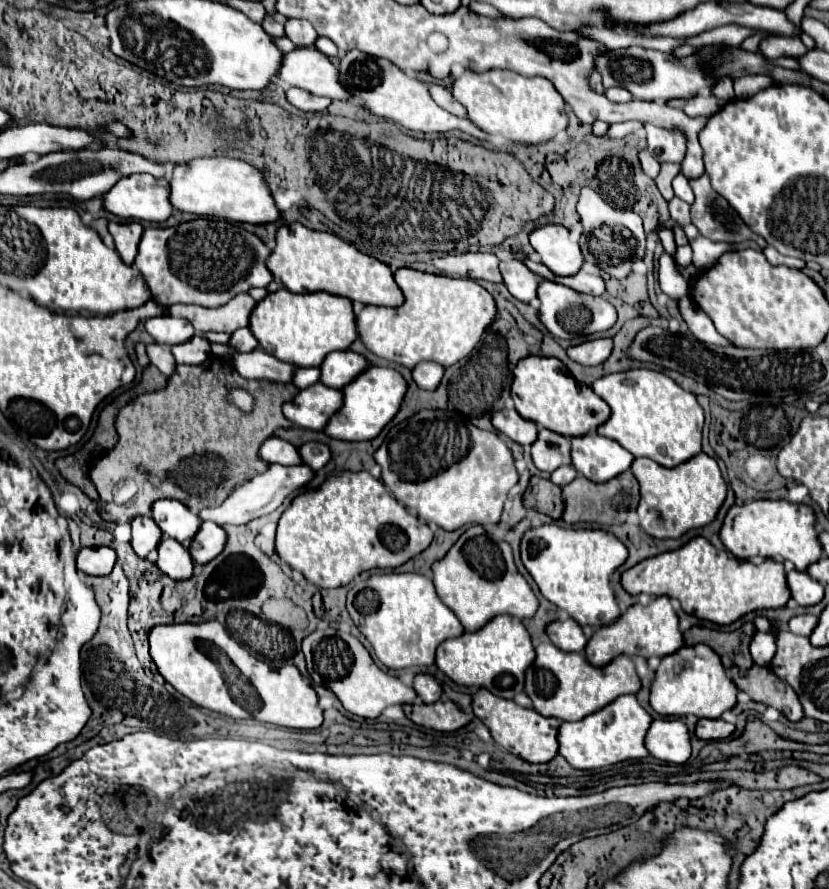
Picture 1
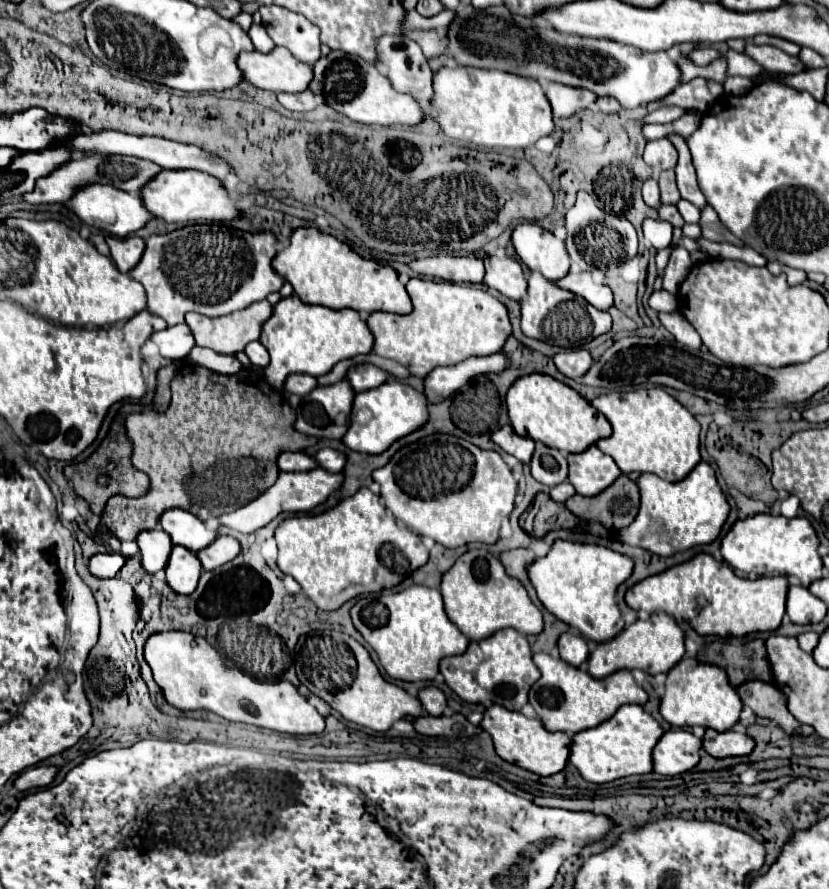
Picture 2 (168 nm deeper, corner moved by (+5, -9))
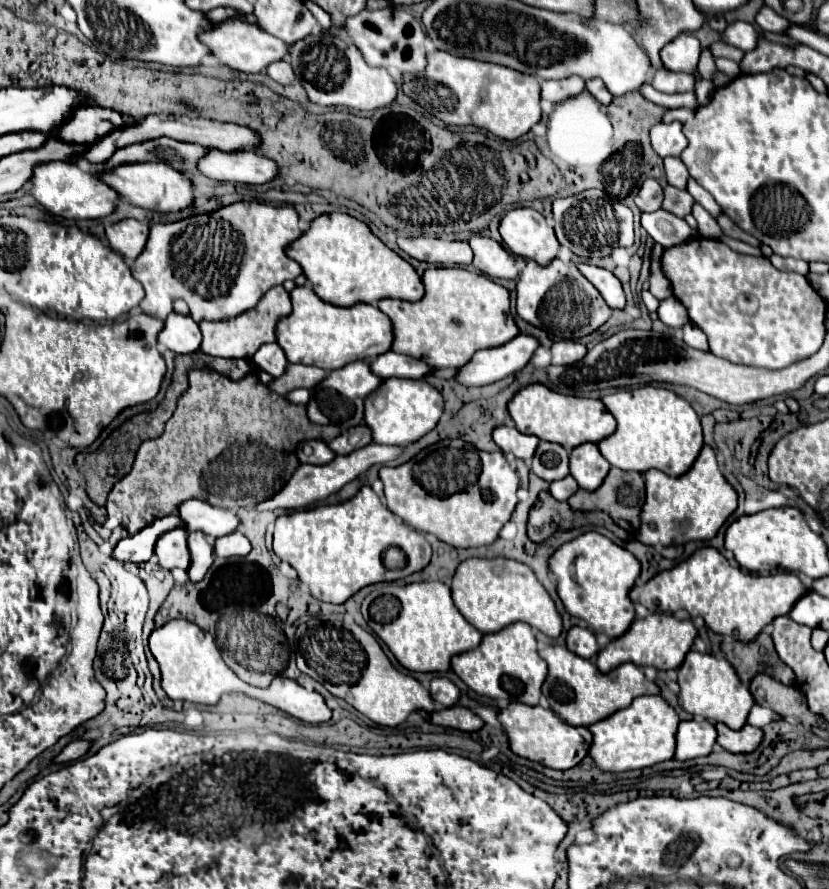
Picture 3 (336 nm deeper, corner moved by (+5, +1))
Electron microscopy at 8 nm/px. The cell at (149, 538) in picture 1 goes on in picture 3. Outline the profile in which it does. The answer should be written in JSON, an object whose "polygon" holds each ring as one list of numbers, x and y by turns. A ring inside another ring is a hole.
{"polygon":[[176,529,164,533,156,545,156,557,160,567,164,569,188,569,190,567,190,551,188,551,188,533,184,529]]}

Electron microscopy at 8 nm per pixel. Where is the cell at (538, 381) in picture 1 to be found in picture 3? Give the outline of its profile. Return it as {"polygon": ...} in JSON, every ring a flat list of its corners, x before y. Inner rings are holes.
{"polygon":[[540,383,520,389,510,401,508,409,520,433,536,435,542,441,558,443,564,449,574,449,582,443,598,443,616,431,616,421,602,401,560,395]]}

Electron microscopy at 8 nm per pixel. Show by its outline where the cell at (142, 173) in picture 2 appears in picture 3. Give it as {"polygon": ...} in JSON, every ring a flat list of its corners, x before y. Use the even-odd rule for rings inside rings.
{"polygon":[[158,137,152,141,142,141,142,143,134,143,128,147,118,149,110,161,106,161,104,165,94,165,92,173,98,175,106,169,118,167,122,163,134,163,134,161,162,161,168,163,170,167,174,167,176,171,194,171,198,169,198,161,208,153,206,147,196,145,196,143,182,143,170,137]]}

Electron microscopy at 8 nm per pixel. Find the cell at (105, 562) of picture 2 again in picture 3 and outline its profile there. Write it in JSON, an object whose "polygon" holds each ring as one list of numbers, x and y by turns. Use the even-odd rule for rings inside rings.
{"polygon":[[172,513,168,517,162,517,162,519,154,521,152,525,148,525,146,529,142,529,140,533,130,535,130,537,124,537,116,545,116,549,114,549,112,555,118,561,130,559,134,563,146,563,154,555,154,547,156,547,158,537,162,537,164,533,168,533,172,529,178,529,178,527,186,527,184,521,178,517,178,513]]}

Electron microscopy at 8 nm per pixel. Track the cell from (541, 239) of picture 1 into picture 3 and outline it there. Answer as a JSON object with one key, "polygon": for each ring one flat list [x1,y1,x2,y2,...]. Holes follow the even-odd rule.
{"polygon":[[528,207,508,211,500,221,500,235,514,255,534,259,540,265,548,265,560,249,554,229,536,209]]}

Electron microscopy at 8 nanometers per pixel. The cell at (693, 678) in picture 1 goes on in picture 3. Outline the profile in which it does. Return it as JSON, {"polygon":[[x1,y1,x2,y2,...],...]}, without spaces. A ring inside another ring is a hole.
{"polygon":[[690,651,678,669,678,685,680,703,694,717,724,723,730,729,742,729,742,725,746,725,748,713,754,705,754,697,750,689,738,679,734,667,726,659,716,659,714,655]]}

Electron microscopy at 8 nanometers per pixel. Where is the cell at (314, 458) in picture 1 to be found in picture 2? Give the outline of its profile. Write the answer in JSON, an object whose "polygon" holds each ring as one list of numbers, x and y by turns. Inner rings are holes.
{"polygon":[[320,449,320,451,314,455,314,459,318,461,318,465,320,465,322,469,326,469,326,471,330,471,330,473,340,473,342,467,344,467,344,463,346,463,344,453,340,453,340,451,336,451,336,449]]}

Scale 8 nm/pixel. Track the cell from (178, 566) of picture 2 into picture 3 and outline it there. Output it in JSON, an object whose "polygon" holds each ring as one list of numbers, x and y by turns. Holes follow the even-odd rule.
{"polygon":[[194,531,188,535,188,545,192,555,188,575,192,581,202,581,214,563,214,543,202,531]]}

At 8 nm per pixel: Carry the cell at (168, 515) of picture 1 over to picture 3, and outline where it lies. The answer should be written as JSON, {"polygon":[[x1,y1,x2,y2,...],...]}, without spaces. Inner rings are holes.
{"polygon":[[204,501,182,503,178,507,178,515,186,521,186,531,202,531,214,539,234,533,242,525,236,513,208,505]]}

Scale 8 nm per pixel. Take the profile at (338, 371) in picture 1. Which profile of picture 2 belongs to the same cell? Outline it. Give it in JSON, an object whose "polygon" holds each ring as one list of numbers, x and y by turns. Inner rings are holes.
{"polygon":[[360,363,360,365,354,365,346,371,346,381,350,383,350,387,358,393,358,391,364,391,364,389,372,389,376,385,382,385,384,381,388,379,388,373,374,367,374,365,368,365,368,363]]}

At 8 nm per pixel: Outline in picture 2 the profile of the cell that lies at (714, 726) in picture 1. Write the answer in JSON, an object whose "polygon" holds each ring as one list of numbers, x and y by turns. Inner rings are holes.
{"polygon":[[706,731,702,739,702,749,708,751,712,757,734,757,734,755,748,755,754,749,752,737,734,731]]}

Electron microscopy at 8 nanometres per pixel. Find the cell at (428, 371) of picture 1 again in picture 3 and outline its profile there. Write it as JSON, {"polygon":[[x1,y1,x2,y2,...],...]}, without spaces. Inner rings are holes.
{"polygon":[[518,335,506,345,482,349,474,353,470,365,464,365,456,377,462,385,490,385,526,367,532,353,538,347,538,339,532,335]]}

